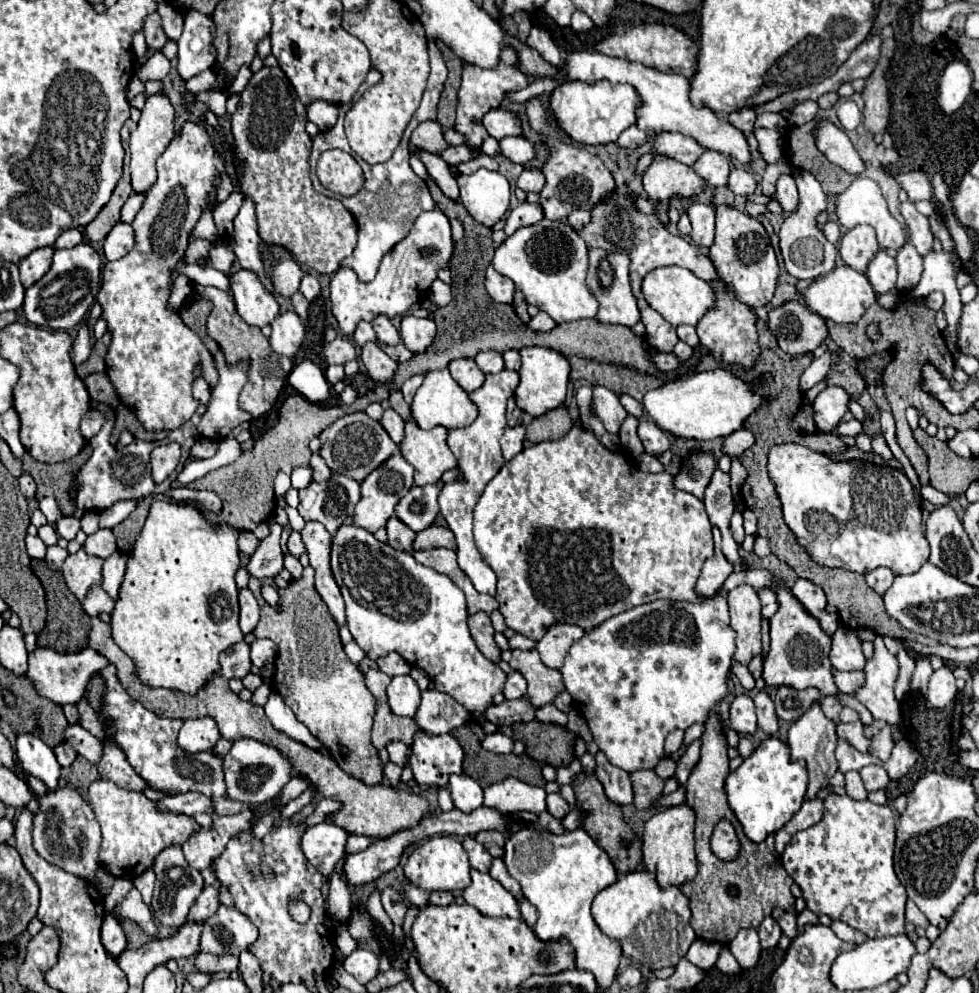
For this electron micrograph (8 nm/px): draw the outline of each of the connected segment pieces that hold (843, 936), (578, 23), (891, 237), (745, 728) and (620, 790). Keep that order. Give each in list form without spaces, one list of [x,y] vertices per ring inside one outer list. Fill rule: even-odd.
[[[840,920],[832,922],[832,930],[834,930],[834,934],[836,934],[840,940],[852,942],[852,944],[862,944],[862,942],[866,942],[866,938],[868,938],[868,936],[862,934],[860,930],[856,930],[856,928],[840,922]]]
[[[580,10],[574,12],[574,16],[572,16],[572,30],[576,30],[576,32],[586,32],[586,30],[590,30],[592,26],[594,26],[592,20],[590,20],[584,12],[580,12]]]
[[[856,178],[848,190],[844,190],[842,194],[836,196],[836,214],[838,214],[838,220],[840,224],[846,228],[846,230],[852,230],[854,226],[860,226],[860,224],[868,224],[876,230],[876,236],[878,236],[878,244],[880,248],[892,248],[892,250],[898,250],[900,246],[906,244],[906,230],[900,228],[900,224],[890,216],[888,208],[886,208],[886,200],[878,188],[878,184],[870,178]]]
[[[740,694],[730,704],[730,728],[742,736],[756,732],[756,708],[748,694]]]
[[[602,752],[596,754],[596,778],[604,786],[606,796],[616,804],[632,804],[632,782],[628,772],[612,766]]]

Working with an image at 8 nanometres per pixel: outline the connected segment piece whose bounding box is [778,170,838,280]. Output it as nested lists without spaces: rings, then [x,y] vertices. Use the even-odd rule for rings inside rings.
[[[796,170],[794,178],[796,178],[800,202],[798,202],[798,208],[780,226],[780,232],[778,232],[780,250],[782,250],[782,256],[784,256],[786,270],[794,278],[816,280],[818,276],[824,276],[834,268],[834,260],[836,260],[836,254],[838,254],[836,246],[826,240],[826,236],[818,228],[818,220],[816,220],[816,216],[828,208],[828,198],[826,198],[820,182],[814,178],[814,174],[810,174],[806,170]]]

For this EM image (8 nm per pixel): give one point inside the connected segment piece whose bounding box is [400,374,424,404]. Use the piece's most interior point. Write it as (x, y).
(412, 384)

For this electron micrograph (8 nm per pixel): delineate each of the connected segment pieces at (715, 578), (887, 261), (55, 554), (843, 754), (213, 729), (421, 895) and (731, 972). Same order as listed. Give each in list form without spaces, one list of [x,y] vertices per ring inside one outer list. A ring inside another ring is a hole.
[[[712,528],[712,534],[714,534],[716,550],[714,550],[714,556],[710,560],[706,560],[706,564],[700,572],[700,578],[696,582],[696,594],[698,596],[714,596],[732,572],[732,564],[724,558],[724,554],[720,550],[720,532],[718,532],[718,528]]]
[[[878,250],[878,254],[874,256],[874,260],[870,262],[868,272],[866,272],[876,296],[882,296],[882,294],[890,292],[892,288],[896,288],[896,274],[898,274],[896,260],[882,250]]]
[[[48,546],[48,554],[46,554],[46,564],[52,568],[52,570],[60,570],[64,560],[66,560],[68,552],[66,548],[60,548],[60,546]]]
[[[838,738],[838,746],[836,746],[836,760],[840,766],[840,772],[848,772],[848,770],[862,770],[868,764],[880,764],[878,758],[864,754],[860,750],[856,750],[850,742],[846,742],[844,738]]]
[[[210,716],[186,720],[178,734],[178,746],[186,752],[206,752],[214,748],[218,740],[220,740],[218,724]]]
[[[404,880],[404,890],[406,890],[406,896],[408,896],[410,904],[414,904],[418,908],[428,906],[428,896],[430,896],[428,892],[422,892],[420,888],[410,888],[410,884],[406,884],[406,880]]]
[[[724,946],[724,950],[720,952],[720,958],[718,958],[718,962],[716,962],[716,968],[718,968],[720,972],[728,974],[728,976],[738,976],[738,974],[742,972],[740,964],[736,962],[736,958],[732,956],[732,952],[730,952],[726,946]]]

